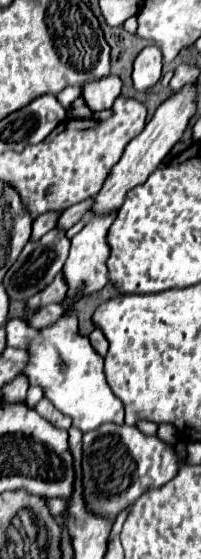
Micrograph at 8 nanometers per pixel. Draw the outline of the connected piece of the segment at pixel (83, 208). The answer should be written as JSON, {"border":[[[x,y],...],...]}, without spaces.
{"border":[[[89,198],[89,200],[83,200],[83,202],[79,202],[79,204],[75,204],[75,206],[71,206],[71,208],[67,208],[63,214],[61,214],[61,218],[59,218],[59,228],[63,228],[63,230],[69,230],[75,222],[79,222],[83,216],[87,216],[89,214],[89,210],[91,210],[91,206],[93,206],[93,198]]]}

